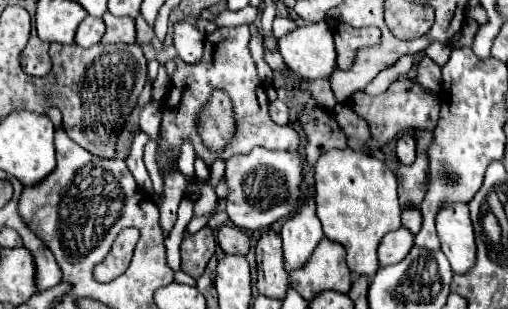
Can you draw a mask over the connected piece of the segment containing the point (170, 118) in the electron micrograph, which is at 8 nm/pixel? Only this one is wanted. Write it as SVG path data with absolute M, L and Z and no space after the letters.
M241 24L235 28L217 28L215 32L207 34L205 38L205 54L201 58L201 62L197 64L185 64L181 58L175 58L175 72L171 76L171 88L169 94L163 102L163 116L161 116L161 130L157 136L157 166L165 168L169 172L169 168L177 166L177 158L181 152L181 144L185 138L189 138L193 144L195 156L201 156L201 160L207 166L213 166L213 162L217 160L217 154L209 152L205 146L201 146L199 138L195 136L195 116L199 112L199 108L203 106L203 102L209 98L213 88L223 88L227 90L227 94L233 100L235 106L235 118L239 120L239 132L237 132L237 140L235 144L231 144L229 148L225 148L221 152L221 160L229 160L235 154L249 154L251 148L261 146L267 150L297 150L299 148L299 134L293 126L279 126L275 122L271 122L269 114L267 114L267 104L269 98L267 94L261 90L261 80L257 76L257 68L255 62L249 54L249 26Z

